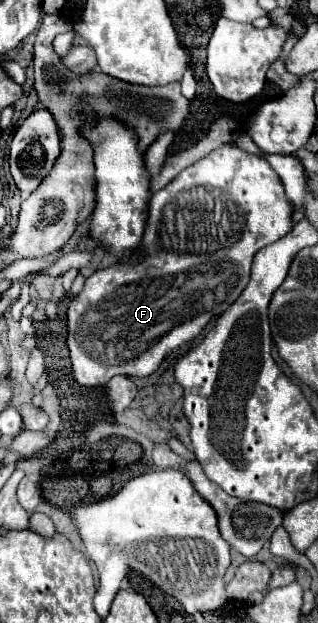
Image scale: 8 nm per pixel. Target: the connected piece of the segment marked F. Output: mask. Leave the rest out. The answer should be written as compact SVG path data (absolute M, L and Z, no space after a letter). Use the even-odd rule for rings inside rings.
M225 143L225 145L217 147L207 157L199 159L195 165L183 169L167 187L163 187L161 191L157 191L151 197L149 217L147 217L145 235L143 235L143 243L141 243L143 255L133 255L131 259L119 261L119 263L115 263L109 269L95 271L85 281L85 287L83 287L81 295L77 295L71 301L71 305L67 309L67 319L69 319L69 339L67 339L67 345L69 345L69 353L71 353L75 381L79 385L83 385L83 387L101 387L101 385L105 385L115 375L127 375L127 377L147 377L147 375L151 375L159 367L159 363L163 361L163 357L169 351L173 351L175 347L179 347L185 341L191 341L193 337L197 337L213 317L221 315L227 307L233 305L233 301L241 295L241 291L245 289L245 285L249 281L249 271L251 271L253 255L259 249L275 243L277 239L281 239L285 233L291 231L291 227L293 227L293 223L291 223L291 211L293 209L291 209L291 203L285 197L283 183L277 177L277 173L271 171L269 163L265 159L257 157L257 155L251 155L251 153L247 153L247 151L231 145L231 143Z

